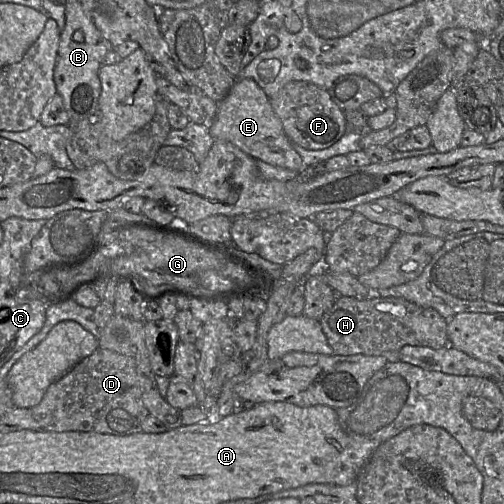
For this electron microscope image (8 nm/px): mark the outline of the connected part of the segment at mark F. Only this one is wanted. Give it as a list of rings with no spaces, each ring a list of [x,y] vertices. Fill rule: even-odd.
[[[291,81],[269,98],[275,114],[281,120],[284,133],[292,143],[307,150],[322,150],[333,145],[346,133],[343,111],[331,99],[328,91],[305,81]]]

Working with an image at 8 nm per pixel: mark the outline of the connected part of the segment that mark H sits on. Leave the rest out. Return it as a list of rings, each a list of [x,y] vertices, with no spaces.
[[[373,295],[367,299],[338,296],[319,320],[333,355],[382,356],[387,362],[400,361],[399,352],[404,346],[440,349],[449,345],[447,322],[432,308],[420,307],[402,298]]]

